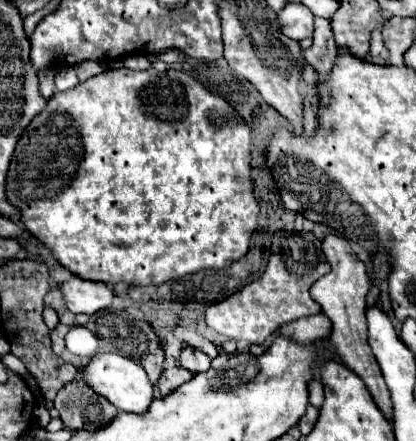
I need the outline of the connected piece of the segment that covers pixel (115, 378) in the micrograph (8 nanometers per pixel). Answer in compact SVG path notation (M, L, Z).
M95 354L91 364L85 366L85 380L97 394L105 396L111 404L115 404L123 412L145 414L151 402L155 400L155 386L149 382L145 370L137 366L137 362L121 354Z

